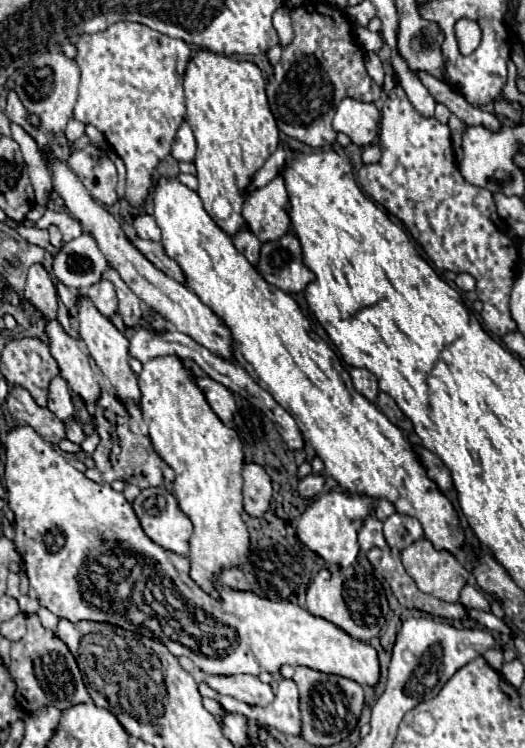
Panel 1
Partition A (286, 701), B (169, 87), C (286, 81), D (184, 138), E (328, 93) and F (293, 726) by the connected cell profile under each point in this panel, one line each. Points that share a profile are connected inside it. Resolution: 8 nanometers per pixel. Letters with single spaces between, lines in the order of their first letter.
A F
B
C E
D

